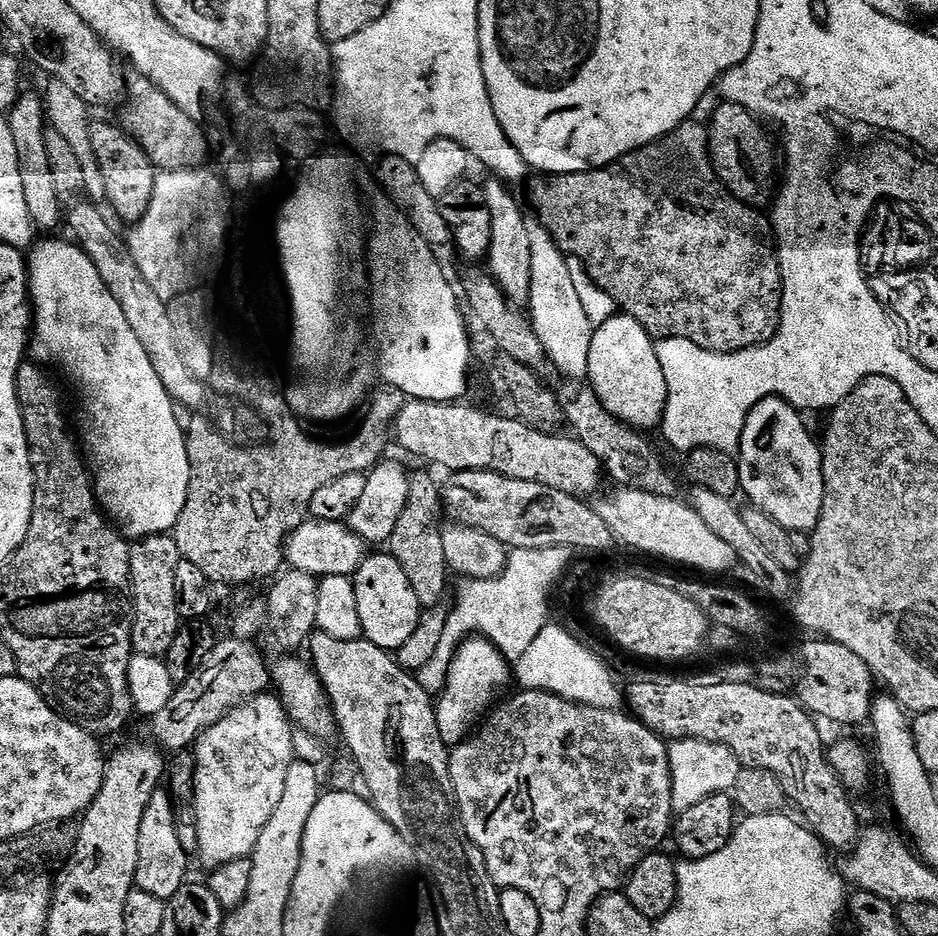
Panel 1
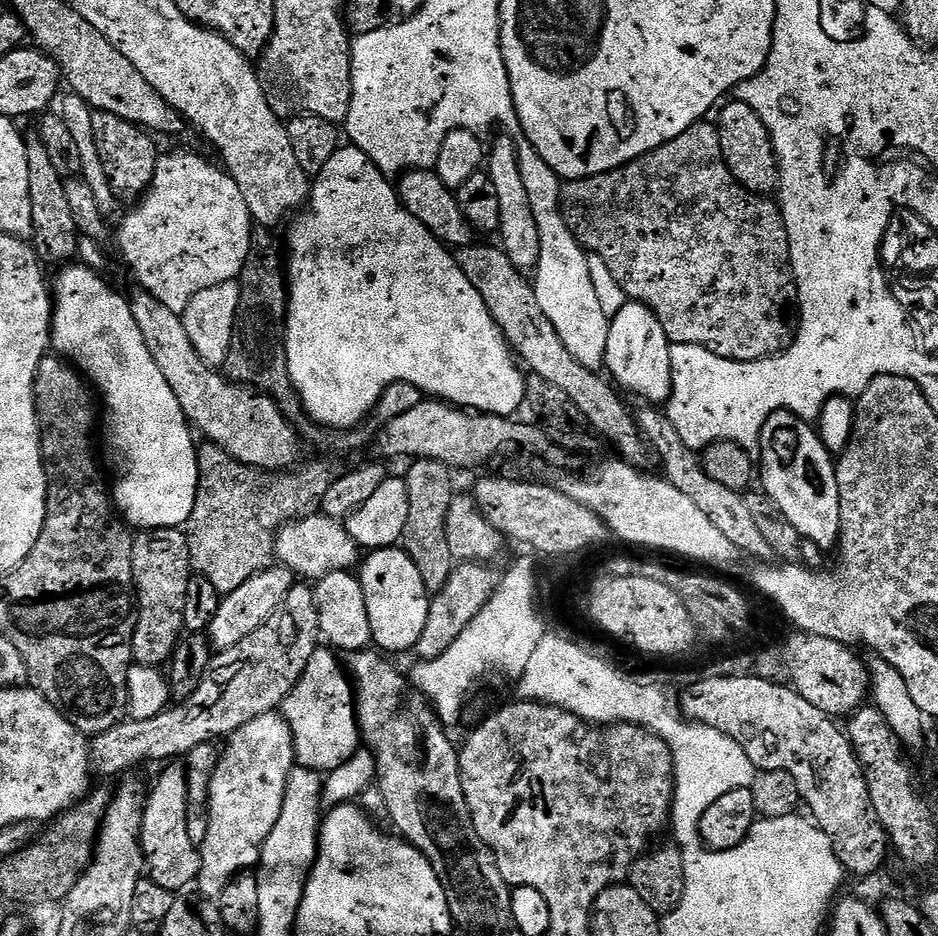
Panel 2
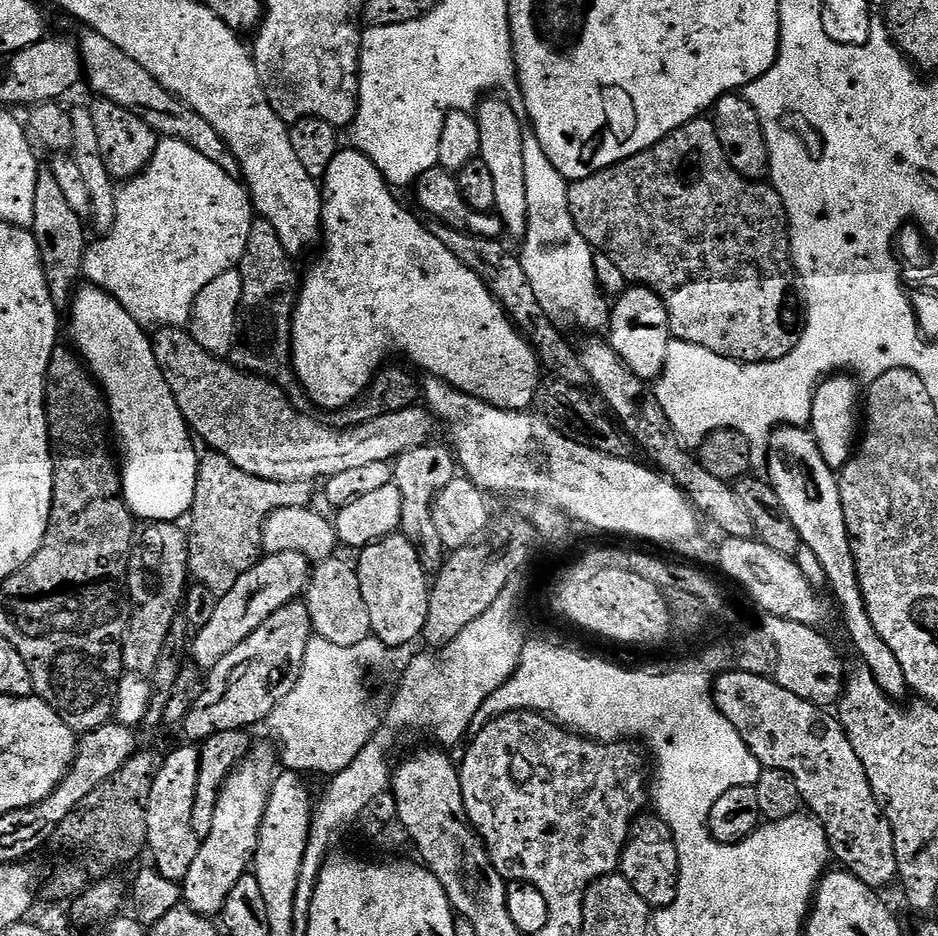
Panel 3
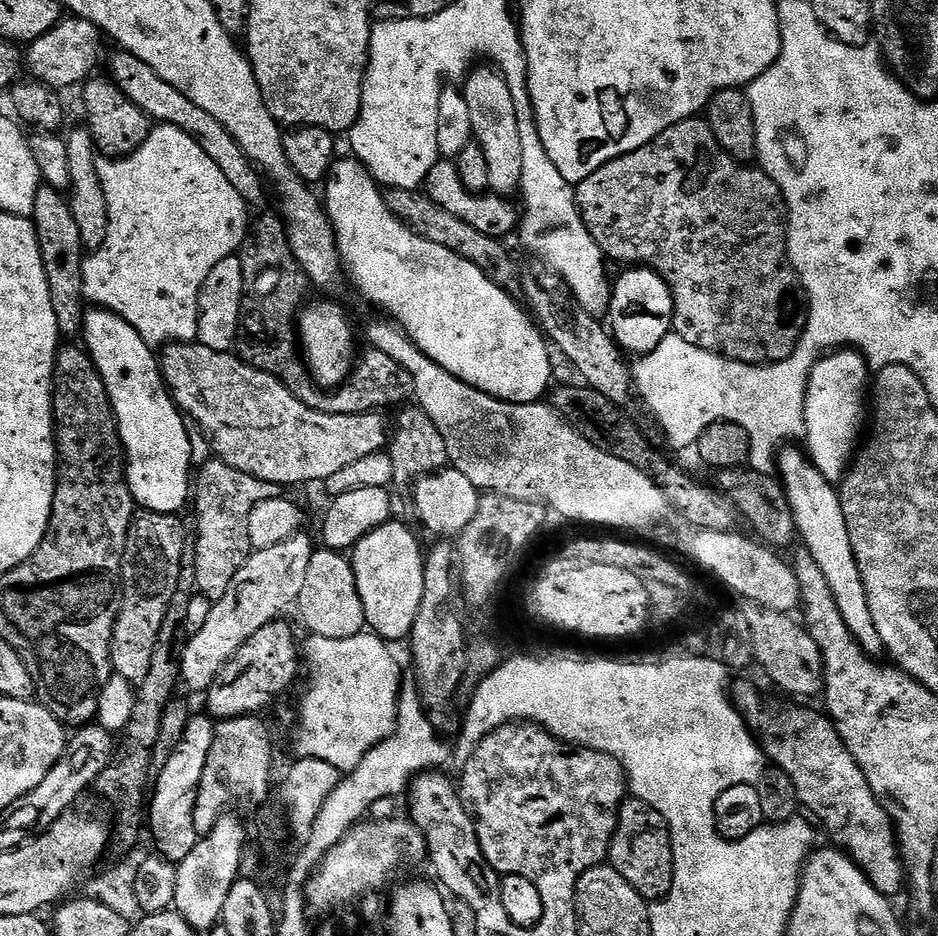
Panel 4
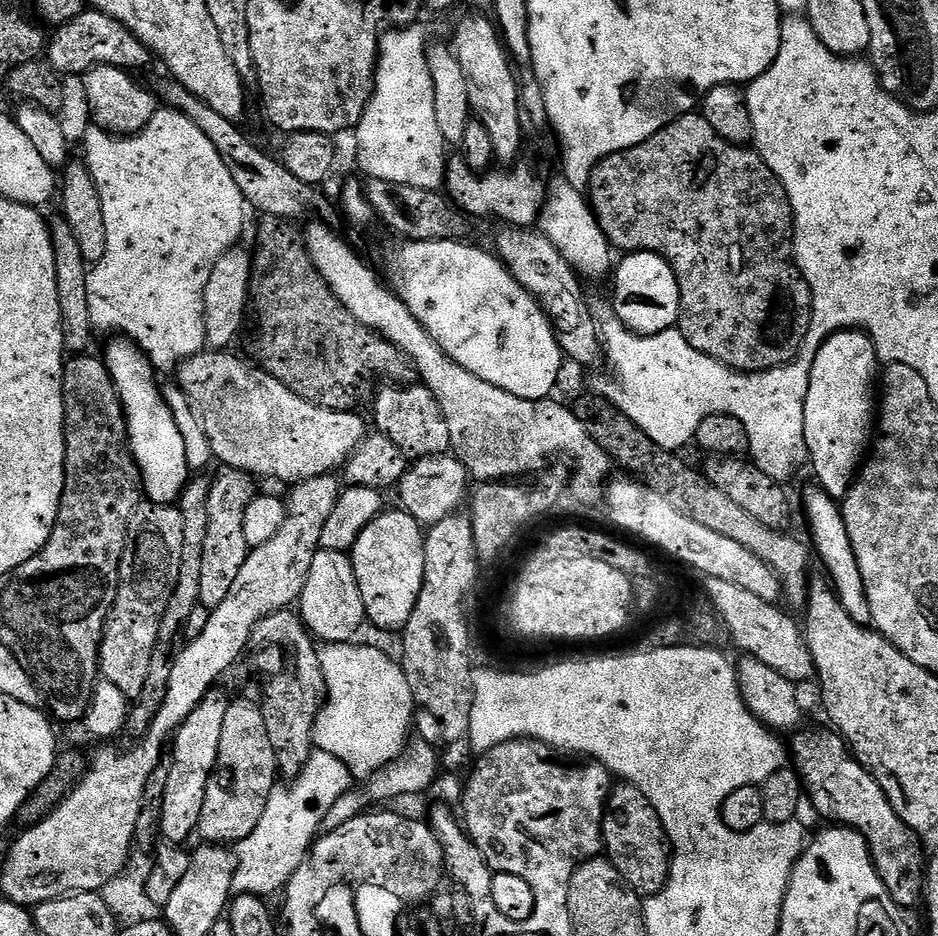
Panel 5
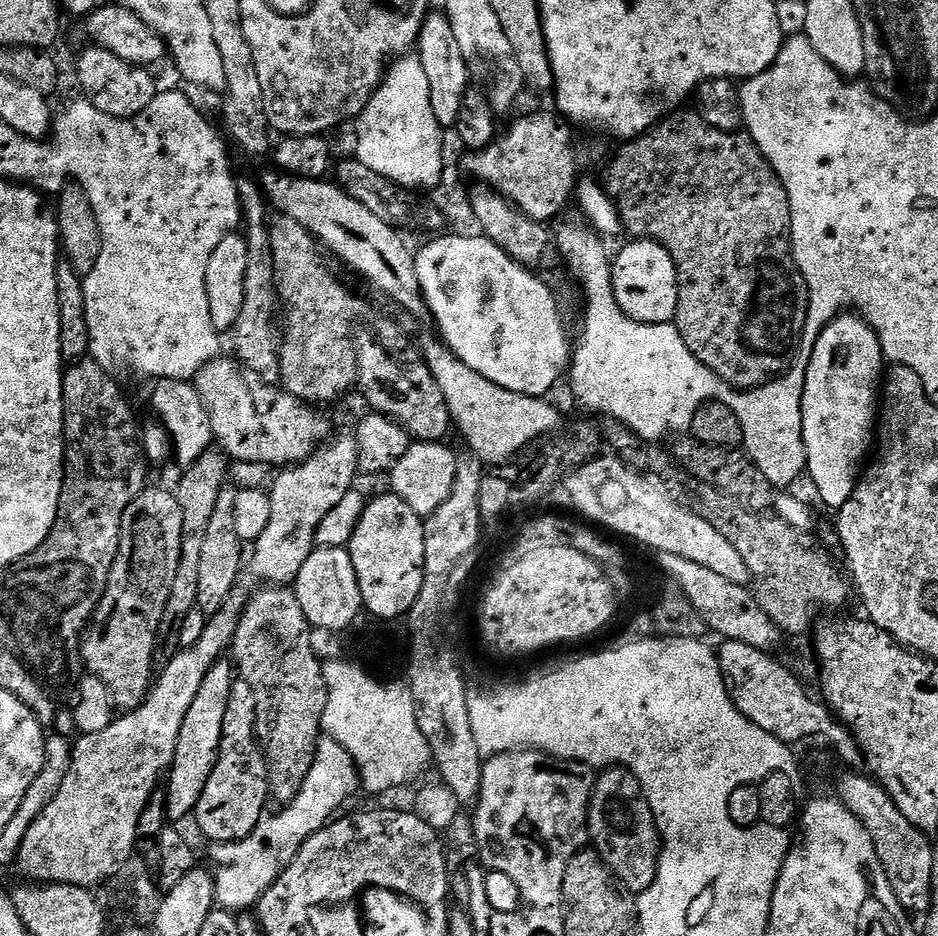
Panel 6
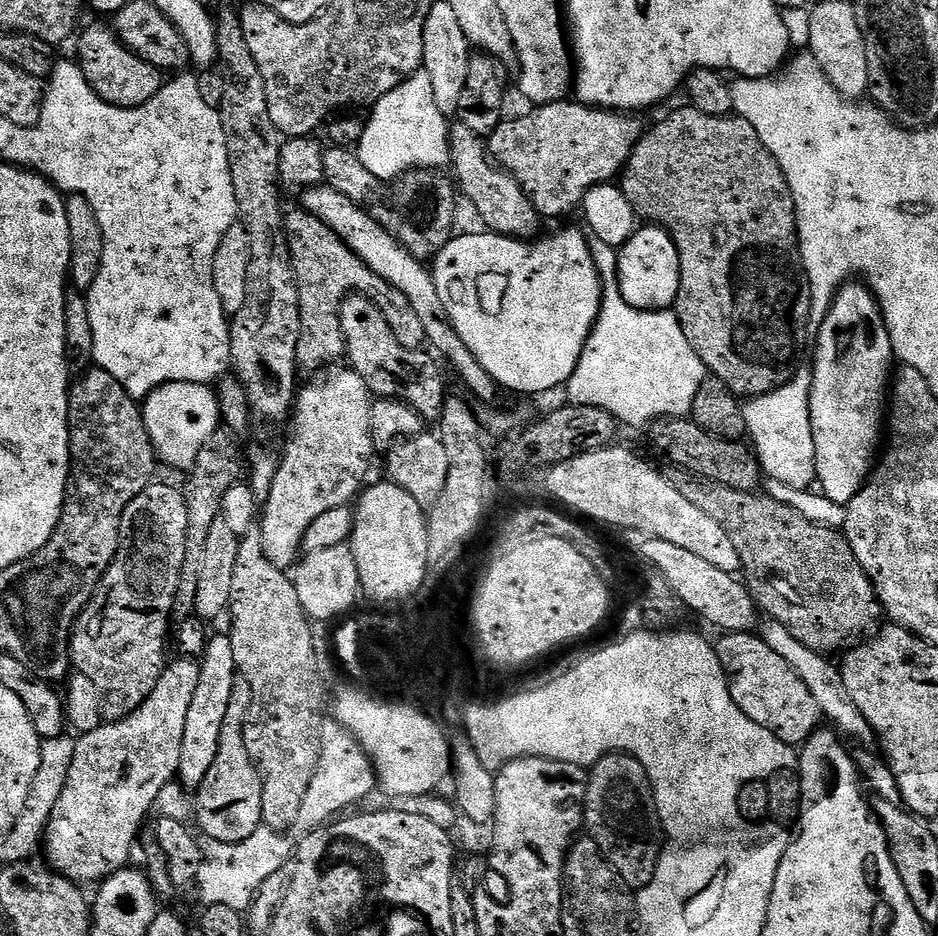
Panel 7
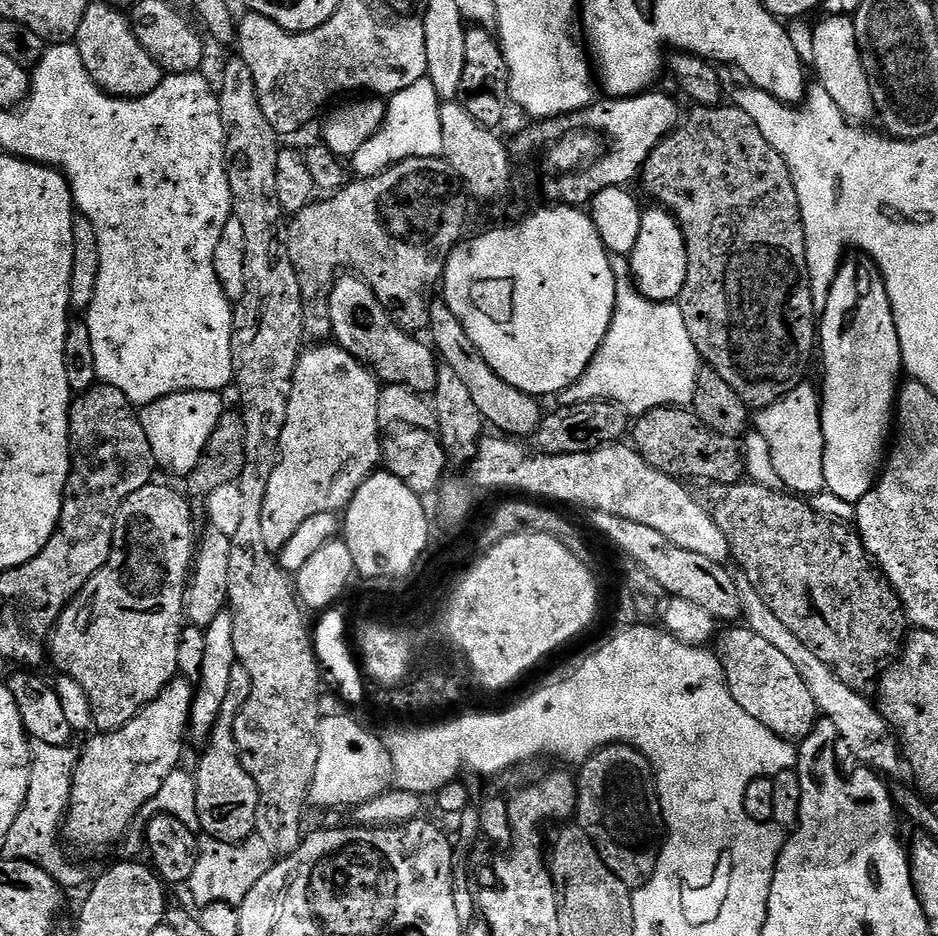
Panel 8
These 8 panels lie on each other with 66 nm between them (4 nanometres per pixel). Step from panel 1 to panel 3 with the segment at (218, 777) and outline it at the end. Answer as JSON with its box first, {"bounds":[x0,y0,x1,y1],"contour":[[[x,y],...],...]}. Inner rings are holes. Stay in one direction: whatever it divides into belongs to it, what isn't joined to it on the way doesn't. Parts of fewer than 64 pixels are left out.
{"bounds":[182,744,278,918],"contour":[[[268,744],[249,747],[247,755],[225,778],[217,794],[209,836],[201,839],[194,866],[190,866],[190,874],[182,881],[183,903],[200,916],[212,918],[215,912],[216,915],[223,913],[224,902],[234,888],[234,882],[245,876],[253,863],[260,827],[272,793],[272,781],[278,772],[277,749]]]}

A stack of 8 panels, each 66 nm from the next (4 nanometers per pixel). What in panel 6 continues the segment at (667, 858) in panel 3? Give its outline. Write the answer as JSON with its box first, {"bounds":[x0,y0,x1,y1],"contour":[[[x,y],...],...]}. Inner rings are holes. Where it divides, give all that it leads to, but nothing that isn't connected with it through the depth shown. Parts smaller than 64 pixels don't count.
{"bounds":[588,768,660,894],"contour":[[[625,768],[603,769],[595,777],[595,788],[592,792],[592,803],[589,808],[588,829],[591,832],[591,847],[603,858],[605,866],[625,884],[629,892],[639,894],[654,886],[654,878],[660,865],[660,828],[656,825],[654,810],[650,810],[650,802],[644,797],[638,778]]]}

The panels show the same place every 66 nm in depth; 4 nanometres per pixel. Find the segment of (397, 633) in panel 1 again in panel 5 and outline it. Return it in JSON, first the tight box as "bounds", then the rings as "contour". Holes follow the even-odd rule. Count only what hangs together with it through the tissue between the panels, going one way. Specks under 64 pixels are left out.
{"bounds":[350,510,424,630],"contour":[[[403,510],[381,512],[374,518],[374,522],[370,522],[370,526],[366,526],[366,530],[362,530],[362,534],[358,534],[358,542],[350,550],[350,559],[369,625],[400,630],[406,622],[410,622],[410,614],[414,614],[414,606],[418,602],[424,581],[424,538],[422,525]]]}

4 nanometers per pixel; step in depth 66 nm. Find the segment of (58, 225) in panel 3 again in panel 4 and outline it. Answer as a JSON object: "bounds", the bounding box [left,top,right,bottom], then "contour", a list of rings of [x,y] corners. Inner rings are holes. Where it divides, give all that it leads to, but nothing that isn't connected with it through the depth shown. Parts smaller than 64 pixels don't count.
{"bounds":[30,186,86,338],"contour":[[[44,186],[36,195],[30,219],[36,225],[36,233],[40,239],[44,269],[50,282],[50,296],[58,314],[60,335],[64,338],[79,337],[84,331],[86,311],[86,249],[82,242],[82,233],[78,231],[78,222],[74,219],[72,205],[66,199],[65,193]]]}

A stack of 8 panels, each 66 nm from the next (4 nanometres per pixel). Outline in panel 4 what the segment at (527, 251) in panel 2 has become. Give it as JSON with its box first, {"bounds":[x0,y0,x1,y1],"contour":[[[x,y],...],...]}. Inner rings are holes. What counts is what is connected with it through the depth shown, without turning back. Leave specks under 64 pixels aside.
{"bounds":[462,66,524,197],"contour":[[[487,66],[488,68],[480,67],[473,67],[462,84],[464,101],[468,109],[470,109],[472,135],[475,143],[480,144],[486,150],[490,165],[491,191],[498,196],[511,197],[512,192],[519,193],[521,191],[524,178],[524,139],[520,128],[522,118],[518,114],[518,110],[514,110],[514,94],[510,94],[510,86],[503,73],[492,66]]]}

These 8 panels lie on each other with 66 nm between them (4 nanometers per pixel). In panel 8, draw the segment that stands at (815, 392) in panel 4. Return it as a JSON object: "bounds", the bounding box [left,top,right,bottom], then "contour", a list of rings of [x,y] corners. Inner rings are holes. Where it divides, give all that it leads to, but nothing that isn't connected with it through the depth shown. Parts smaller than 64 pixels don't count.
{"bounds":[818,255,902,505],"contour":[[[845,255],[818,320],[818,352],[824,355],[824,389],[818,392],[824,435],[824,486],[842,501],[855,505],[866,498],[878,479],[878,469],[885,463],[886,445],[894,424],[896,393],[902,383],[900,343],[890,298],[882,274],[869,256]]]}

